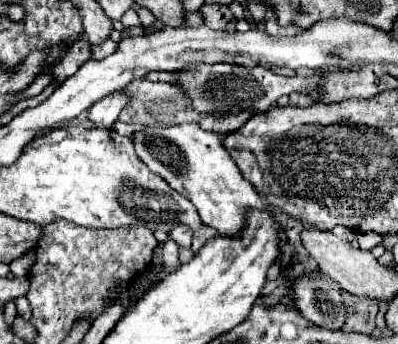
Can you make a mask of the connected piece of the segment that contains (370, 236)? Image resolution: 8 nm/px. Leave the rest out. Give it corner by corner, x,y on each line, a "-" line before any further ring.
357,233
357,241
359,241
361,249
371,251
375,245
381,243
381,235
377,235
377,233

